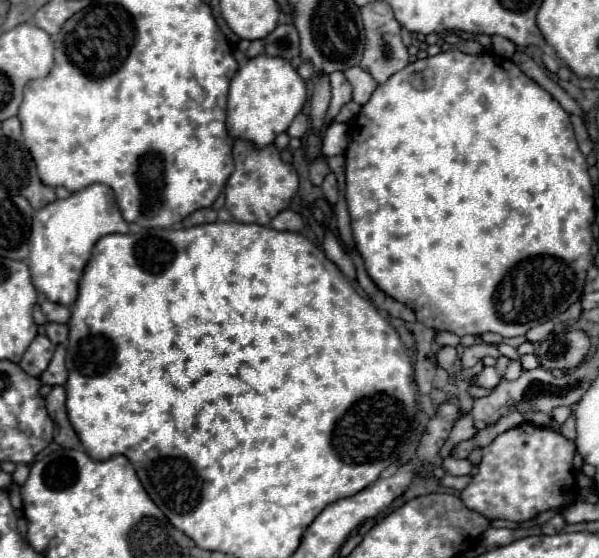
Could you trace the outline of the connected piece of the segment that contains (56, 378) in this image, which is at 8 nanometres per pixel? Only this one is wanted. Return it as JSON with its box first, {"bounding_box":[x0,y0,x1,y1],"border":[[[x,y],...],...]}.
{"bounding_box":[41,345,67,385],"border":[[[57,345],[57,351],[49,367],[41,373],[41,381],[47,385],[65,385],[67,369],[65,369],[65,347],[63,345]]]}

